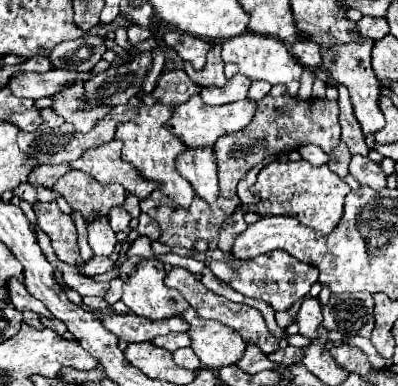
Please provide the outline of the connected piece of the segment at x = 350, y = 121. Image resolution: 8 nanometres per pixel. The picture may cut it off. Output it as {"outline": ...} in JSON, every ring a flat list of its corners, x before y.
{"outline":[[338,84,338,104,340,104,340,126,342,126,342,142,350,148,352,154,360,154,360,156,368,156,368,146,364,142,362,130,358,126,358,120,354,118,354,110,350,104,350,96,348,90]]}

